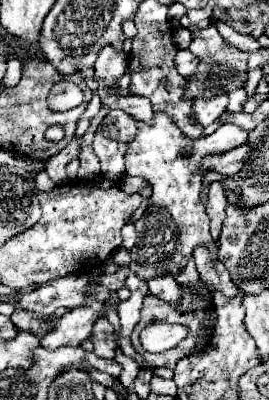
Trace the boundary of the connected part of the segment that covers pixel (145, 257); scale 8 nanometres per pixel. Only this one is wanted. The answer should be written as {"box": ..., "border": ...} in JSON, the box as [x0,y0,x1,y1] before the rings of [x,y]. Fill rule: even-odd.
{"box":[125,112,247,282],"border":[[[157,112],[153,116],[151,126],[145,122],[137,122],[137,128],[139,132],[135,140],[129,142],[129,148],[125,154],[125,172],[129,176],[141,176],[149,180],[153,194],[151,194],[151,200],[147,202],[143,216],[135,222],[137,244],[131,248],[129,268],[135,276],[147,282],[149,278],[155,278],[155,276],[165,276],[165,274],[175,276],[181,270],[185,270],[197,246],[209,248],[211,258],[217,258],[217,240],[211,238],[209,216],[199,198],[201,182],[205,174],[197,172],[197,168],[203,156],[221,154],[245,144],[247,132],[233,124],[221,124],[211,136],[191,140],[191,138],[185,138],[181,130],[163,112]],[[185,146],[193,148],[191,156],[179,156],[179,150]]]}

